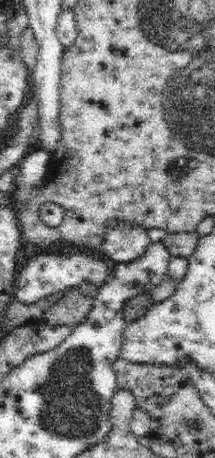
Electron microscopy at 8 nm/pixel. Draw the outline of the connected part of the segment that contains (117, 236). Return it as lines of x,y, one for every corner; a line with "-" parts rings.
122,221
111,224
105,232
101,250
116,263
138,260
152,243
146,229

